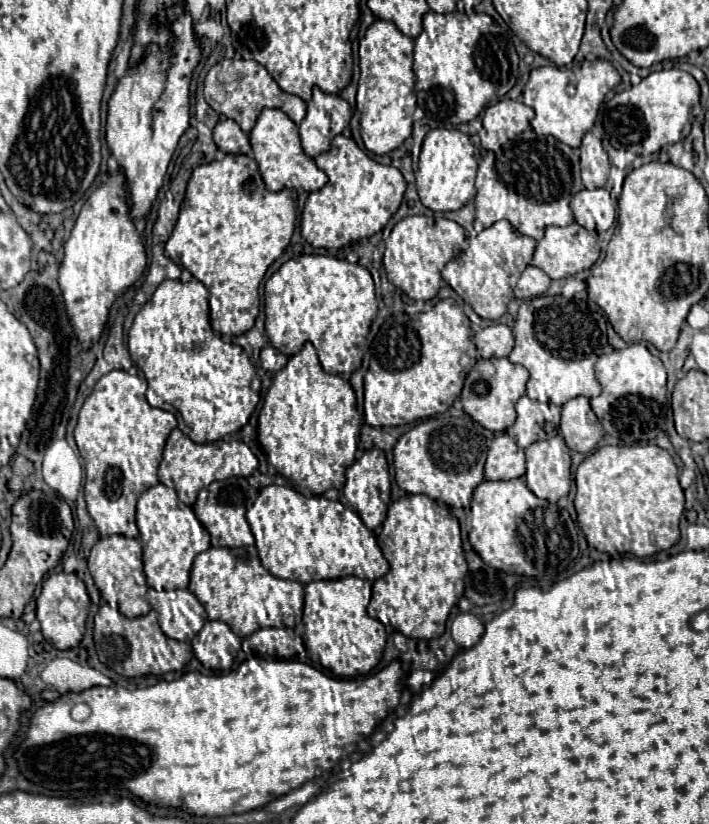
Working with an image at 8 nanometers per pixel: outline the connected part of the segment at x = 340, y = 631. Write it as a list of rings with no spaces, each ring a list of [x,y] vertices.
[[[347,576],[341,580],[309,582],[304,591],[303,642],[309,656],[317,656],[325,670],[341,678],[369,674],[379,664],[387,642],[385,626],[367,614],[371,582]]]

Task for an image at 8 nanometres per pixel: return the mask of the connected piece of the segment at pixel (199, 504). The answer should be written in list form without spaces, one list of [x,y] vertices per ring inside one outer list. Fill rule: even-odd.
[[[229,478],[221,482],[209,484],[201,494],[197,496],[197,502],[193,506],[197,518],[211,534],[211,546],[227,546],[227,548],[239,548],[239,546],[253,546],[255,538],[251,534],[251,528],[247,524],[245,512],[249,502],[249,486],[241,478]]]

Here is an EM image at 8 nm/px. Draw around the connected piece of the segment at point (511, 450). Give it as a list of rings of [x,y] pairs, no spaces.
[[[501,434],[493,438],[487,462],[485,462],[485,478],[487,480],[511,480],[525,474],[525,450],[515,444],[515,438],[509,434]]]

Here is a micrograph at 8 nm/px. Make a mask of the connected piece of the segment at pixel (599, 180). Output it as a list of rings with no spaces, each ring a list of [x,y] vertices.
[[[591,132],[583,136],[581,144],[581,178],[583,186],[587,190],[601,188],[607,182],[609,176],[609,158],[607,152],[603,150],[603,144],[599,138],[595,138]]]

